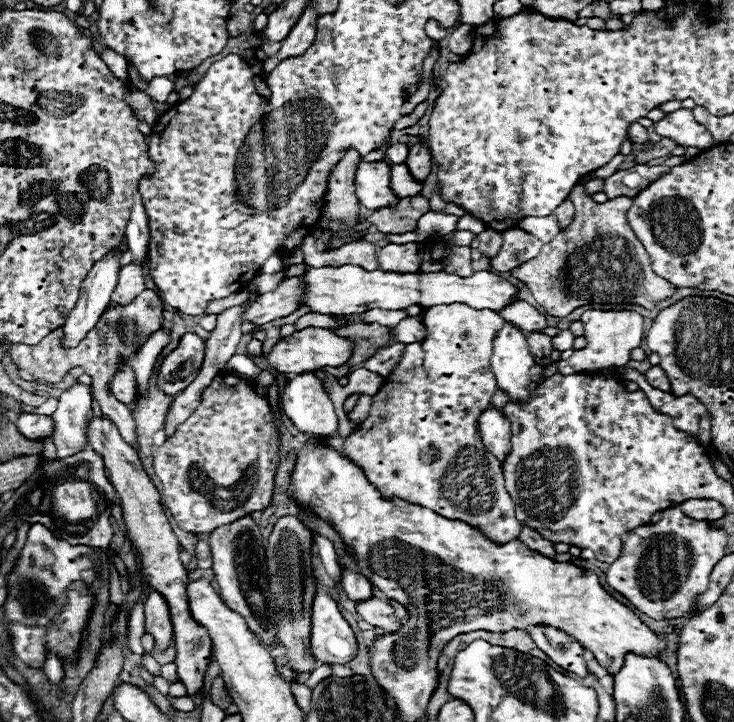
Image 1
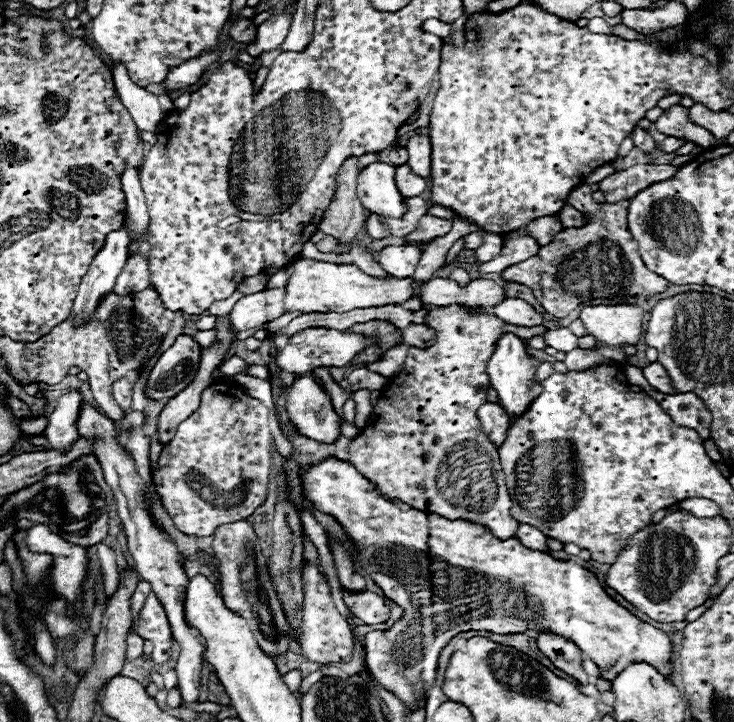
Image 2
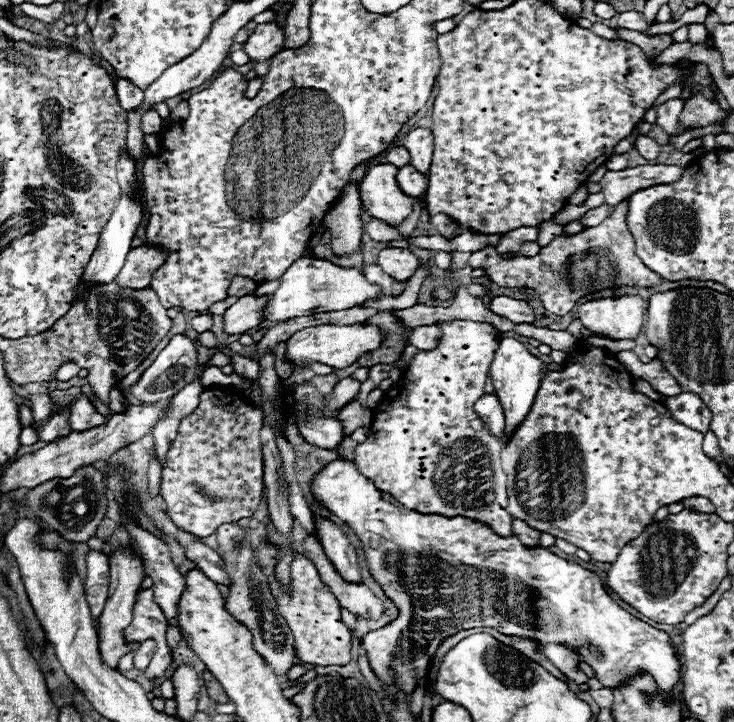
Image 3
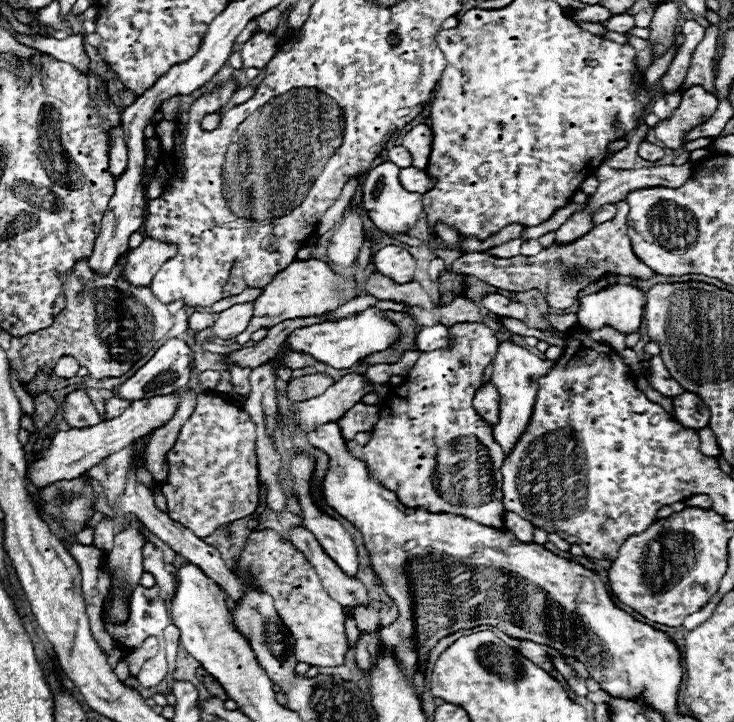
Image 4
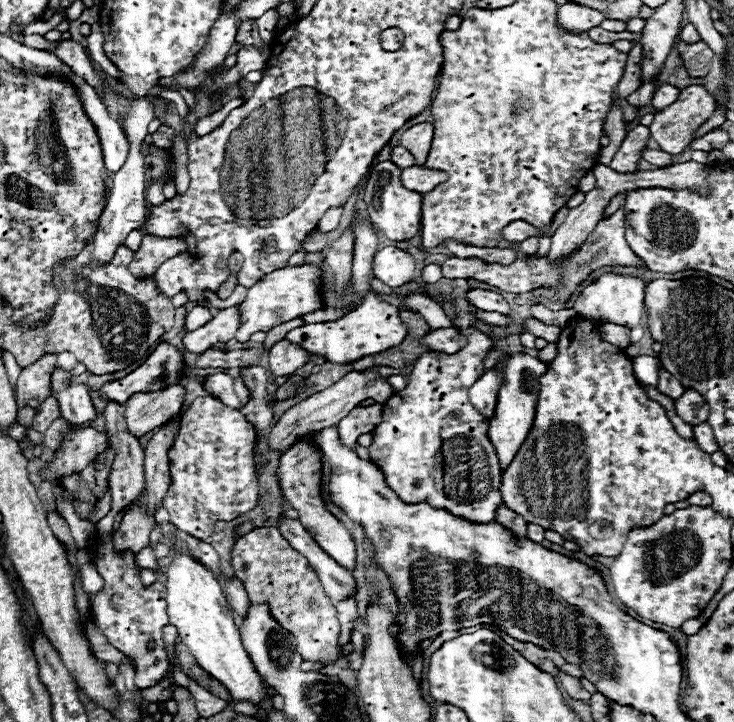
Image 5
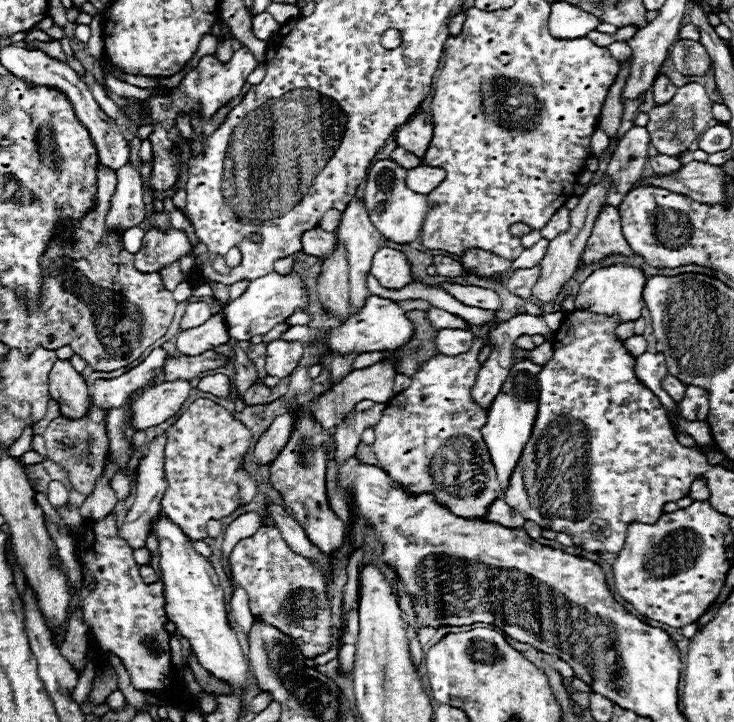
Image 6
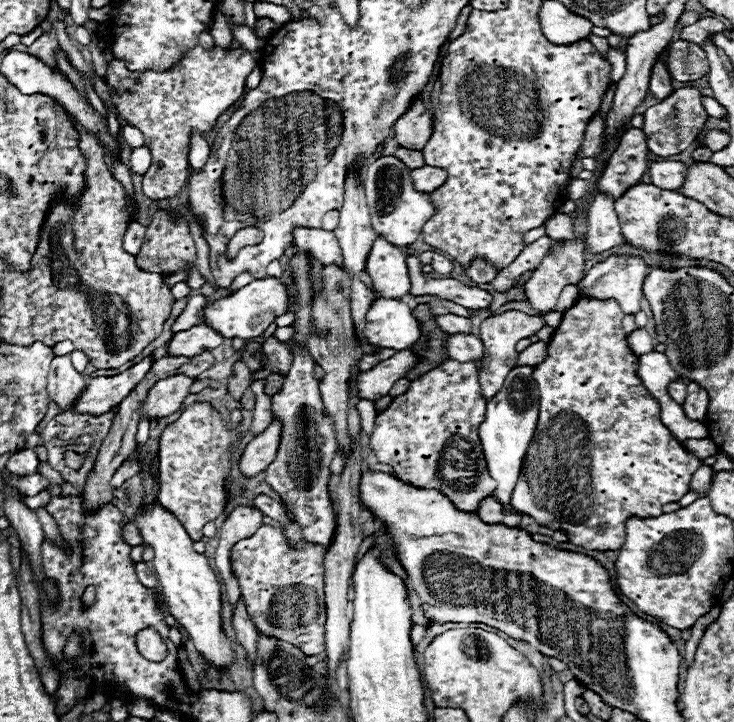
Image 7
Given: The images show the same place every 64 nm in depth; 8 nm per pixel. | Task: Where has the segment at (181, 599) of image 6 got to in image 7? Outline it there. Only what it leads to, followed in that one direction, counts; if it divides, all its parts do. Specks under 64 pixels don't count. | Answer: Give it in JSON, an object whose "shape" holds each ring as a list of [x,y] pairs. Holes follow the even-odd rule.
{"shape":[[[154,504],[146,508],[140,516],[136,516],[136,526],[142,536],[142,546],[152,546],[154,550],[152,568],[158,578],[158,586],[162,588],[162,598],[170,614],[186,628],[196,650],[208,656],[208,662],[228,670],[234,652],[230,650],[230,640],[222,630],[220,582],[214,570],[210,568],[206,556],[194,552],[188,532],[174,518],[174,514],[162,508],[160,504]]]}

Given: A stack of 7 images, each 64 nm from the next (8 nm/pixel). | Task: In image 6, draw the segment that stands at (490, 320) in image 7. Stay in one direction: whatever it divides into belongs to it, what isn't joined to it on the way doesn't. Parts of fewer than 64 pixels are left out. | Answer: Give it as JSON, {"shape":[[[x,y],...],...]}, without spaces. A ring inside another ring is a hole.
{"shape":[[[518,314],[518,316],[512,316],[508,320],[498,320],[494,322],[494,326],[488,330],[488,342],[492,346],[492,352],[488,356],[488,360],[482,364],[480,372],[478,372],[478,378],[476,378],[476,386],[472,388],[472,396],[474,400],[484,408],[488,410],[492,400],[496,398],[496,394],[500,392],[504,380],[508,378],[510,370],[512,370],[512,364],[516,364],[516,354],[514,354],[514,346],[516,346],[516,340],[520,336],[534,336],[534,334],[546,334],[550,332],[550,328],[546,326],[544,318],[542,316],[530,316],[530,314]]]}

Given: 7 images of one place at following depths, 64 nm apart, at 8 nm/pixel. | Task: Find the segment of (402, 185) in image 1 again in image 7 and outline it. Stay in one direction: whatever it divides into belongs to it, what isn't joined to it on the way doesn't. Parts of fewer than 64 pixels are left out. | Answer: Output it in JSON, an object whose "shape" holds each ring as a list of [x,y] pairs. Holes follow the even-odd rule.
{"shape":[[[424,166],[424,168],[416,168],[412,170],[412,184],[416,190],[420,192],[434,192],[436,188],[440,188],[446,182],[448,174],[442,168],[432,168],[432,166]]]}

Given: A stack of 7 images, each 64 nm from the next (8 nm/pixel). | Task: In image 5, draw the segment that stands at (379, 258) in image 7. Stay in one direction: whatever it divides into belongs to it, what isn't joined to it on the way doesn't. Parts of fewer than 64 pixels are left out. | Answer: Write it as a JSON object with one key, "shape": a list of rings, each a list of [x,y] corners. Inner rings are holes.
{"shape":[[[388,246],[376,252],[372,262],[372,274],[386,286],[396,288],[414,280],[414,260],[408,252]]]}

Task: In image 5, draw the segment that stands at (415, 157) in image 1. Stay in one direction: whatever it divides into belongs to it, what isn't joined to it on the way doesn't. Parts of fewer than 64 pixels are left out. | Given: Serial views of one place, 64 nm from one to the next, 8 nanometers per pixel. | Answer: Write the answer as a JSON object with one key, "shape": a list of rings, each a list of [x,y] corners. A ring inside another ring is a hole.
{"shape":[[[420,122],[420,124],[414,124],[408,130],[404,130],[400,136],[400,146],[408,148],[408,152],[412,152],[412,156],[416,156],[418,166],[422,166],[426,162],[426,156],[430,152],[432,130],[434,128],[430,122]]]}

